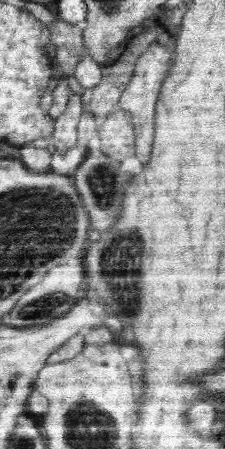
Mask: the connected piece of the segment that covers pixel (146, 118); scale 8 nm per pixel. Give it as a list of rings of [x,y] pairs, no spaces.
[[[153,42],[136,61],[136,66],[127,87],[123,90],[120,100],[117,103],[117,109],[130,112],[132,115],[132,124],[137,131],[137,157],[147,163],[151,155],[151,145],[153,145],[153,121],[155,121],[155,103],[159,97],[161,86],[171,69],[171,50],[159,42]]]

